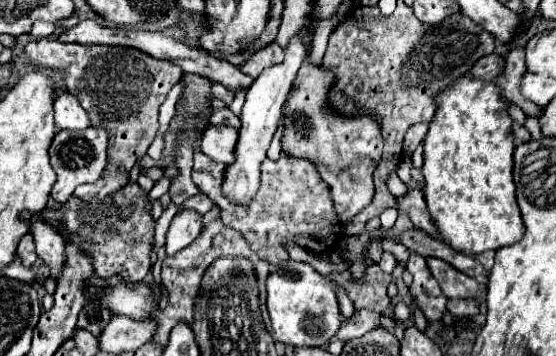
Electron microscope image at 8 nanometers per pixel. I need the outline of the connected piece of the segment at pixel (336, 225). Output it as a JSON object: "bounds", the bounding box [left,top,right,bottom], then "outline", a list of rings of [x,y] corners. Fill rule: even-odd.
{"bounds":[193,151,343,265],"outline":[[[195,151],[195,165],[193,165],[193,181],[195,185],[209,195],[215,205],[221,209],[221,217],[227,225],[241,231],[251,245],[251,249],[265,261],[279,265],[281,261],[289,259],[285,251],[285,243],[293,241],[295,245],[321,253],[327,247],[333,247],[343,237],[343,227],[339,217],[333,209],[333,201],[329,195],[327,183],[315,173],[315,167],[307,159],[293,159],[281,157],[277,163],[265,159],[261,163],[261,187],[249,205],[237,205],[223,197],[221,185],[227,165],[213,163],[201,151]],[[211,167],[211,171],[207,171]]]}

